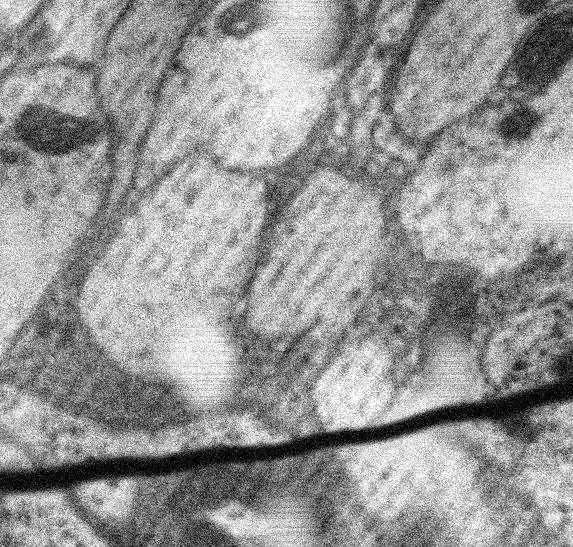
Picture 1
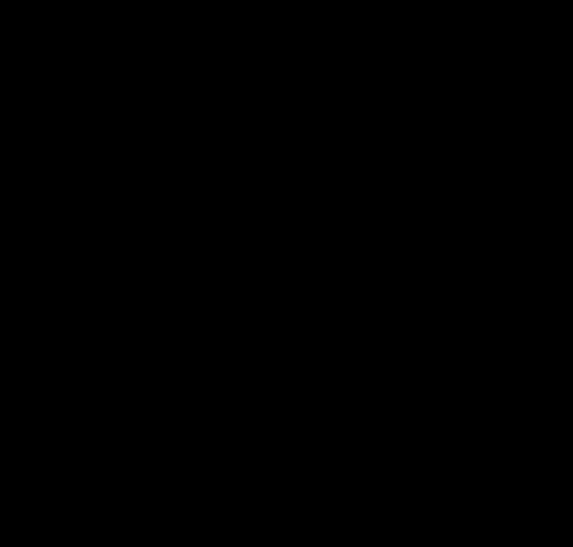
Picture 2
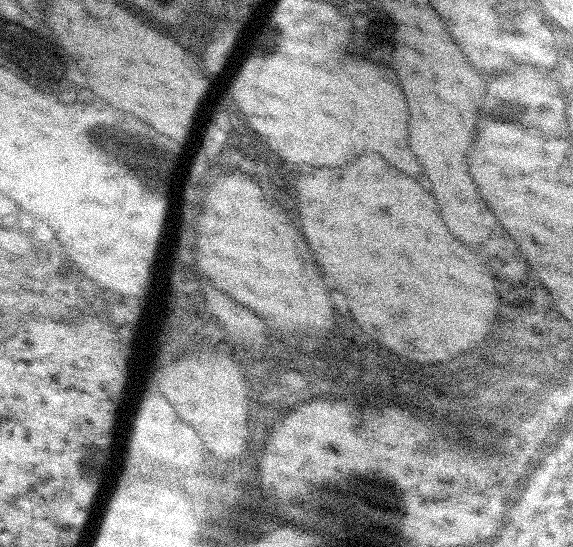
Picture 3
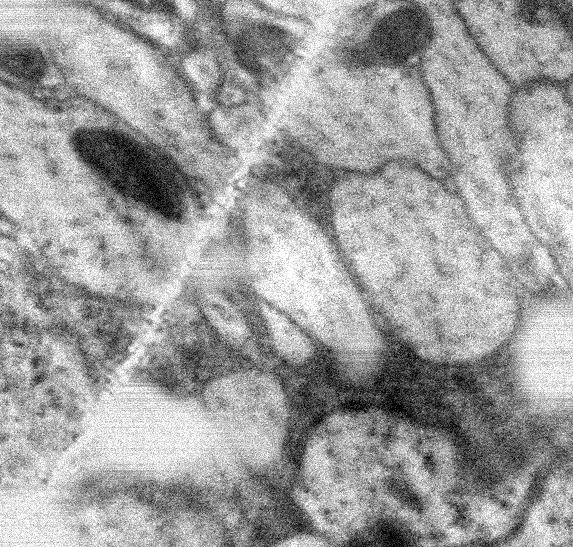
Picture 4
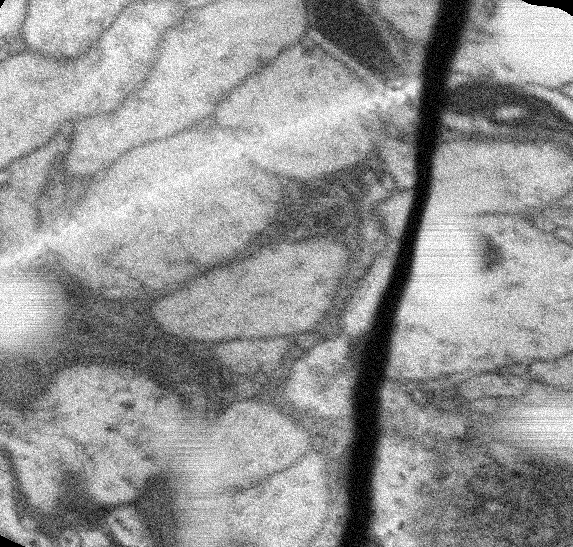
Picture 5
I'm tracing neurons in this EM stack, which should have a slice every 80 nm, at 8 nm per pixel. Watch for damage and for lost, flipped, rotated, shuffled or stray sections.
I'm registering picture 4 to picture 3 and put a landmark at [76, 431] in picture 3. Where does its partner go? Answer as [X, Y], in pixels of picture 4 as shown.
[49, 432]

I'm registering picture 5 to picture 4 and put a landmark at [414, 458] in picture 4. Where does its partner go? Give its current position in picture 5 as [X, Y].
[81, 384]

